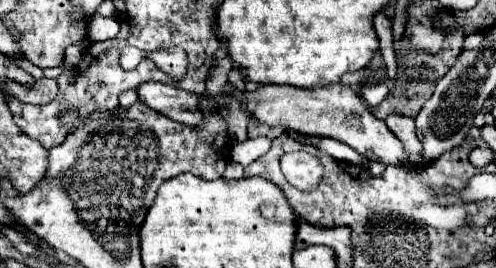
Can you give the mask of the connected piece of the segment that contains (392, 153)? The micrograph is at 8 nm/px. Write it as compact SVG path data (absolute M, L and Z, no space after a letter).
M225 57L225 59L217 61L217 65L211 69L211 75L207 79L207 93L219 105L225 105L225 107L221 107L221 115L229 123L229 139L233 143L241 143L241 141L247 139L247 123L249 123L249 117L255 115L257 121L261 121L261 123L267 123L267 125L285 123L289 131L297 131L301 135L317 135L317 137L337 139L337 141L349 145L351 149L355 149L357 153L361 153L365 159L379 161L383 165L395 165L395 167L405 167L405 169L415 171L415 167L425 167L429 163L429 159L423 159L423 155L419 155L419 153L407 153L403 149L403 143L389 131L389 127L385 125L385 121L373 117L371 111L369 111L369 107L367 107L367 103L351 87L343 87L341 83L325 85L325 87L313 87L313 89L299 89L299 87L295 89L295 87L289 87L289 85L261 85L253 93L235 91L233 95L225 95L223 87L229 85L229 79L227 79L229 71L231 71L231 57Z

